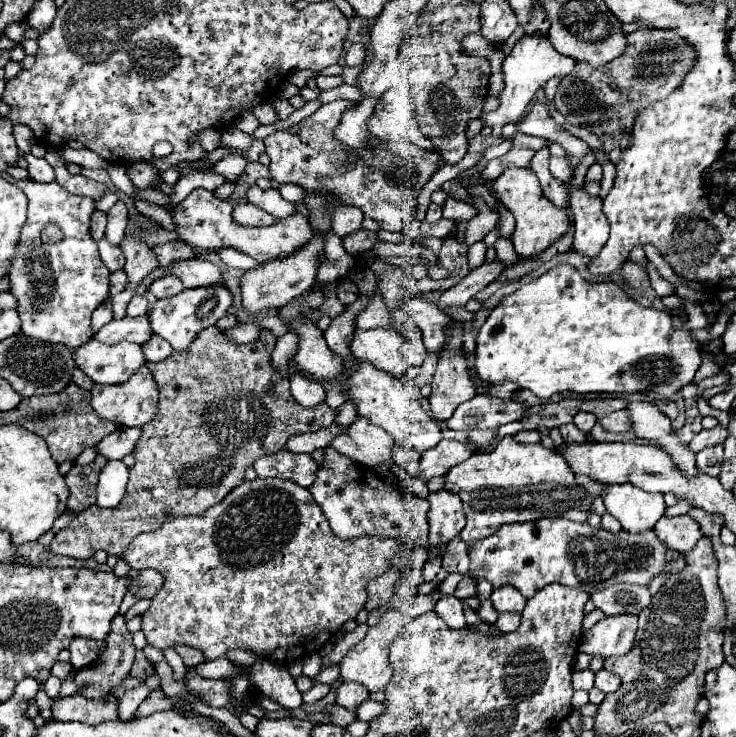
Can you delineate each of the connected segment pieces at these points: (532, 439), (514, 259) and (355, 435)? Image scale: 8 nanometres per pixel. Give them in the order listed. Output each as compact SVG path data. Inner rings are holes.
M523 430L514 435L514 439L523 444L538 444L541 442L540 434L534 430Z
M502 237L496 241L494 249L496 249L498 261L500 261L500 263L504 263L504 265L514 265L514 263L518 263L518 261L520 261L520 257L516 255L516 251L514 251L512 243L510 243L510 241L506 241L506 239L502 239Z
M356 419L344 435L332 441L332 447L362 465L392 469L392 443L392 435L384 429L370 425L368 419Z

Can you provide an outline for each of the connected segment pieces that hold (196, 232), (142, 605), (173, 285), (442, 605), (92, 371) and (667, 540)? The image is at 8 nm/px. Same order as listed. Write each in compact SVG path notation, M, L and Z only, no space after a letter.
M194 189L182 203L174 207L174 223L176 233L194 247L202 247L206 251L212 251L216 247L232 247L262 263L290 257L312 239L312 227L300 213L292 215L292 219L278 219L272 227L236 225L230 215L230 203L216 199L212 191L206 189Z
M142 599L142 601L138 601L136 605L132 605L128 611L126 611L126 619L130 621L132 617L138 617L138 615L144 615L146 611L148 611L148 607L150 607L150 599Z
M168 275L168 277L162 277L158 281L154 281L150 285L150 291L158 297L158 299L164 299L164 297L174 297L178 295L180 291L184 291L184 283L174 277L174 275Z
M444 595L438 603L436 603L436 609L434 609L442 619L444 623L450 627L450 629L464 629L466 627L466 619L464 619L464 607L462 607L462 601L454 595Z
M92 337L74 349L74 363L94 383L116 385L128 381L130 375L144 365L144 357L140 353L140 345L136 343L122 341L106 345Z
M688 515L662 517L654 525L654 533L664 545L676 551L690 551L700 539L700 527L696 527L696 521Z

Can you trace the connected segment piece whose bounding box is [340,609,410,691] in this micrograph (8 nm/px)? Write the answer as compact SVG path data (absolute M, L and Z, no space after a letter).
M386 609L382 615L380 615L380 621L378 625L370 627L366 637L356 643L348 653L346 657L342 659L340 663L340 679L346 683L346 681L356 681L360 685L364 685L368 691L380 691L388 685L388 681L392 679L392 667L388 663L388 649L390 649L390 643L396 639L396 635L402 633L402 629L410 623L410 619L400 611L400 609Z

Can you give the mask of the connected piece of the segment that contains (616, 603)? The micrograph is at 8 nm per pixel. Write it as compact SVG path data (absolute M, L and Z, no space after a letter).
M618 583L616 587L598 591L598 595L592 595L590 599L606 615L622 615L622 613L638 615L650 603L652 593L648 589L648 585L640 587L640 585Z

